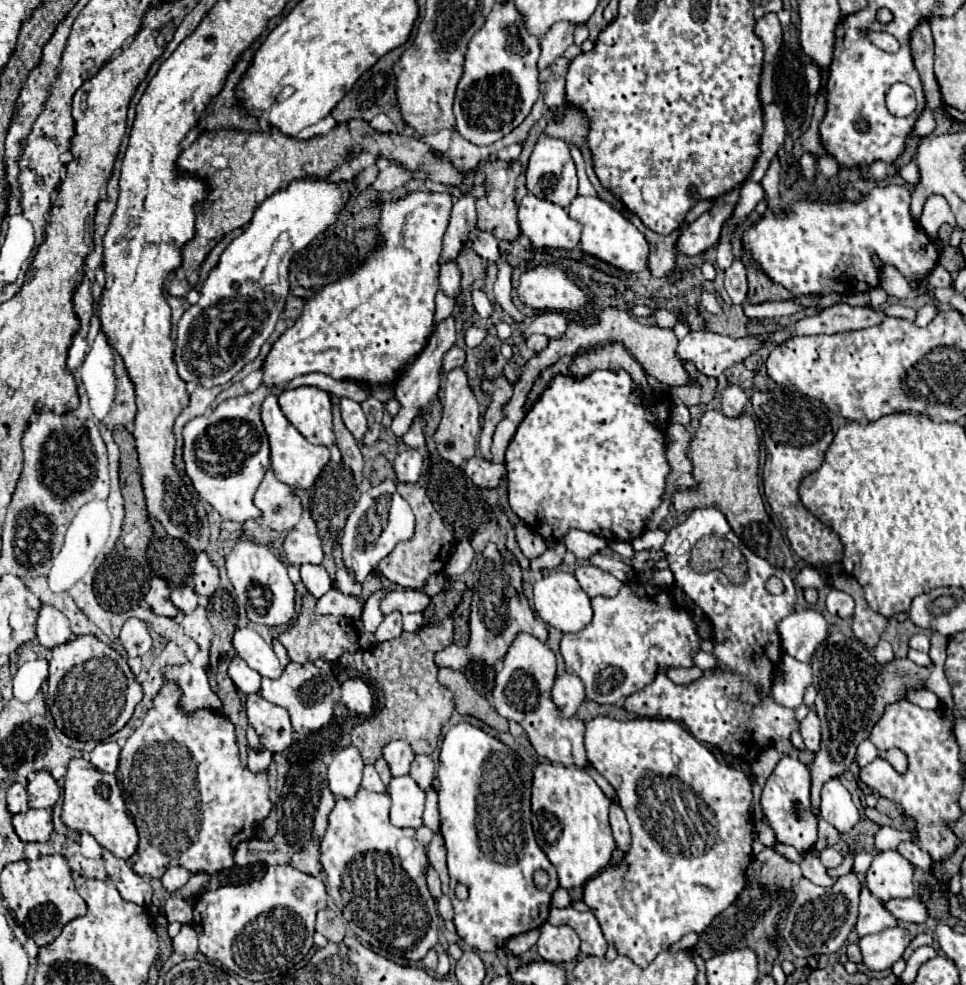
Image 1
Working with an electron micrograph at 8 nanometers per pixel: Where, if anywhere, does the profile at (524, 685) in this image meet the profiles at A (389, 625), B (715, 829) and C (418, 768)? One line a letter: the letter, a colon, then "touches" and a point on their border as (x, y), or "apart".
A: apart
B: touches (584, 744)
C: apart

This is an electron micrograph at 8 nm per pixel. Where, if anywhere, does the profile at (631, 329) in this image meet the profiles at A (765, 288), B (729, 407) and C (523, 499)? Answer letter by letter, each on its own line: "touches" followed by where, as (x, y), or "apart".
A: apart
B: apart
C: touches (512, 436)

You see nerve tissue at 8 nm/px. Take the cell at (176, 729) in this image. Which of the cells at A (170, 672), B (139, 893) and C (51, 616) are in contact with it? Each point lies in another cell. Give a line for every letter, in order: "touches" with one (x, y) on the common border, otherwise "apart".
A: touches (179, 705)
B: touches (137, 872)
C: apart

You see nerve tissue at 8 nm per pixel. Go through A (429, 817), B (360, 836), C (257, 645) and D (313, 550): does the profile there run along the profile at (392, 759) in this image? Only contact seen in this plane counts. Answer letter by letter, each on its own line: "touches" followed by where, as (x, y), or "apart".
A: apart
B: apart
C: apart
D: apart

